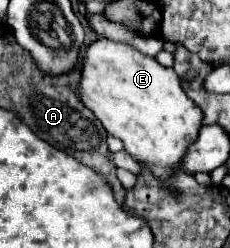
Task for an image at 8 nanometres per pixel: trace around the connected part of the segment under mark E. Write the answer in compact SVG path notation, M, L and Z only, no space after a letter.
M110 38L92 42L76 68L82 74L76 88L82 104L98 116L108 134L124 142L124 150L132 158L166 180L168 168L178 166L186 146L196 140L202 120L200 108L184 94L176 72L160 66L134 46Z

